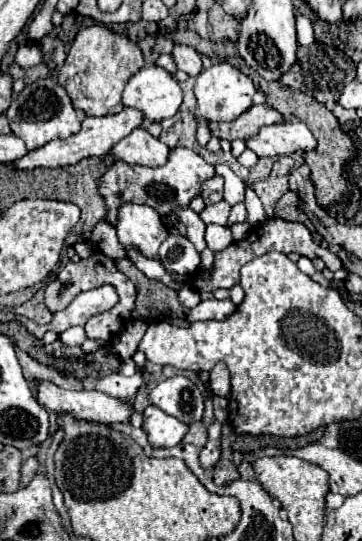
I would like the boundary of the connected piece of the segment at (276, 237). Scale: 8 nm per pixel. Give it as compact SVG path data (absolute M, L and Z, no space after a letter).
M270 219L270 223L266 223L262 227L252 227L250 233L248 233L248 237L244 237L242 241L236 241L228 249L216 253L216 257L214 257L214 269L212 269L208 281L206 281L206 275L200 273L196 279L192 279L192 287L196 291L216 291L220 287L230 289L230 287L238 285L238 281L240 281L240 267L246 265L248 261L252 261L252 259L268 253L268 251L280 251L280 253L292 253L294 251L294 253L306 255L310 259L322 257L326 261L328 269L340 269L342 267L342 261L334 253L330 253L328 249L322 249L320 245L316 245L312 241L312 235L310 235L310 231L308 231L308 227L304 223L286 221L286 219Z

